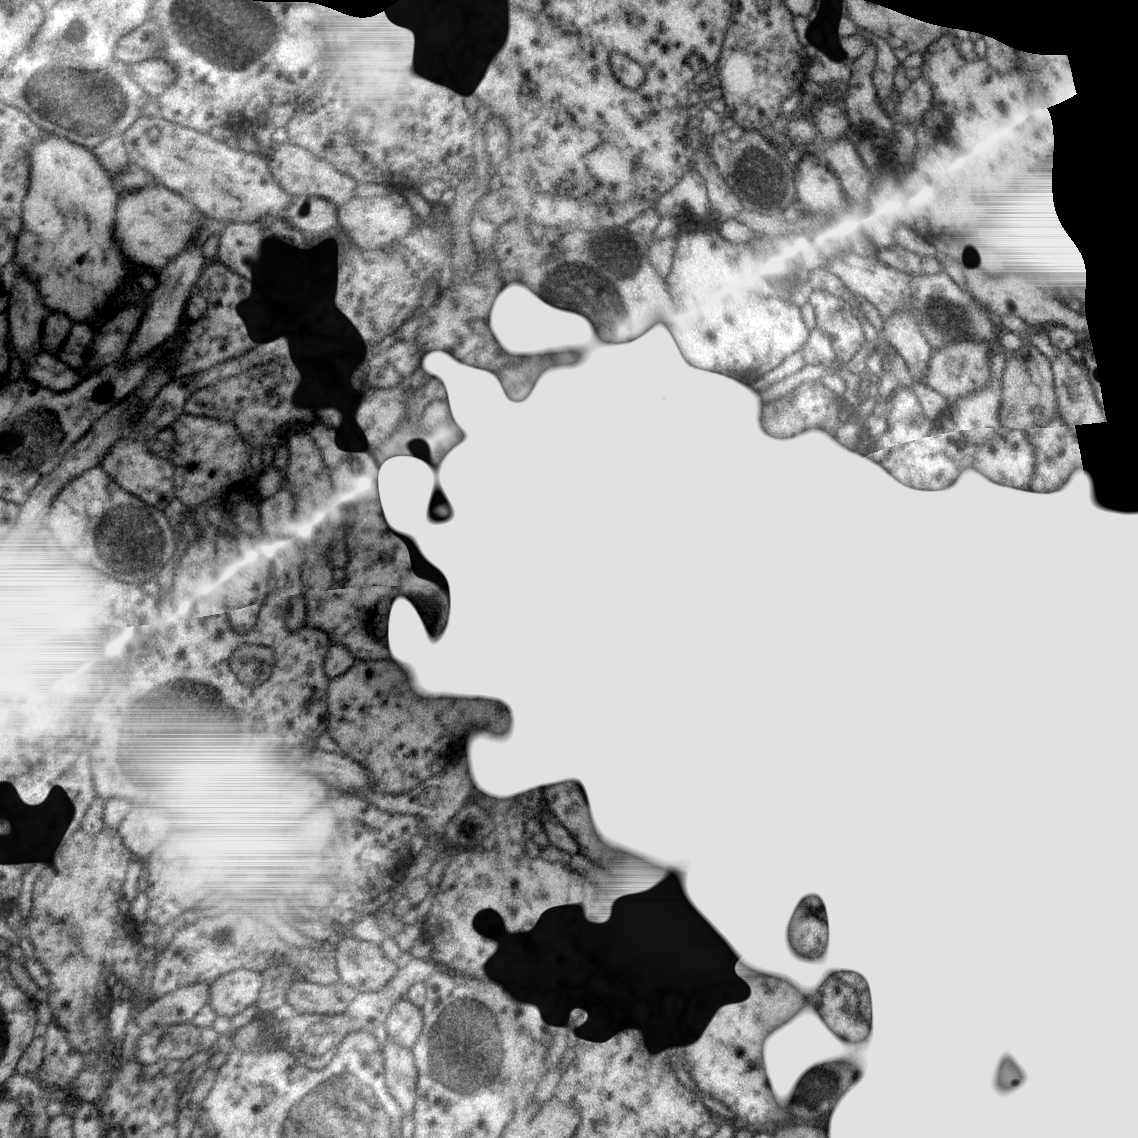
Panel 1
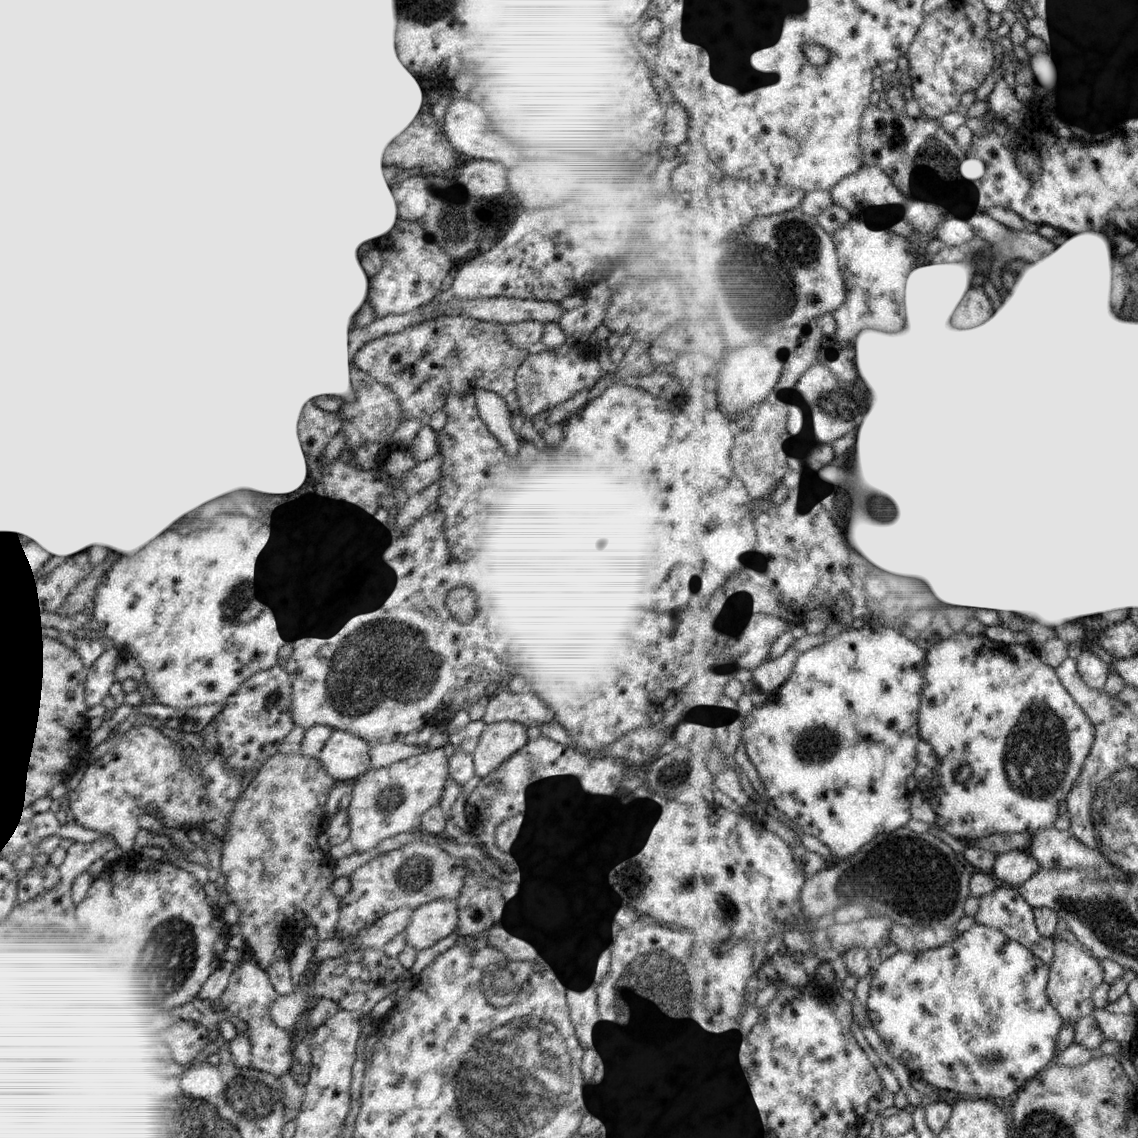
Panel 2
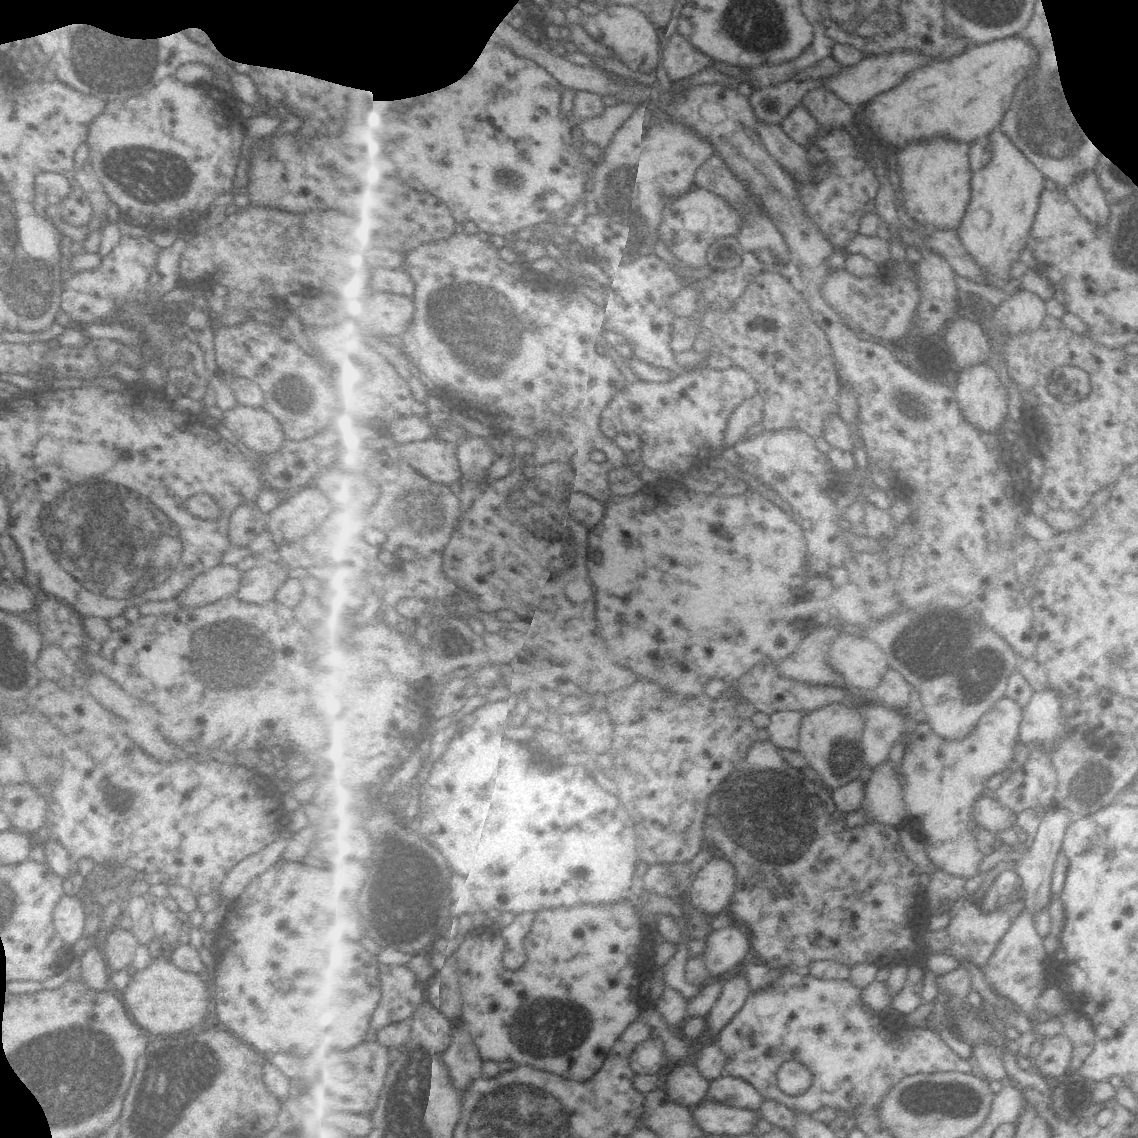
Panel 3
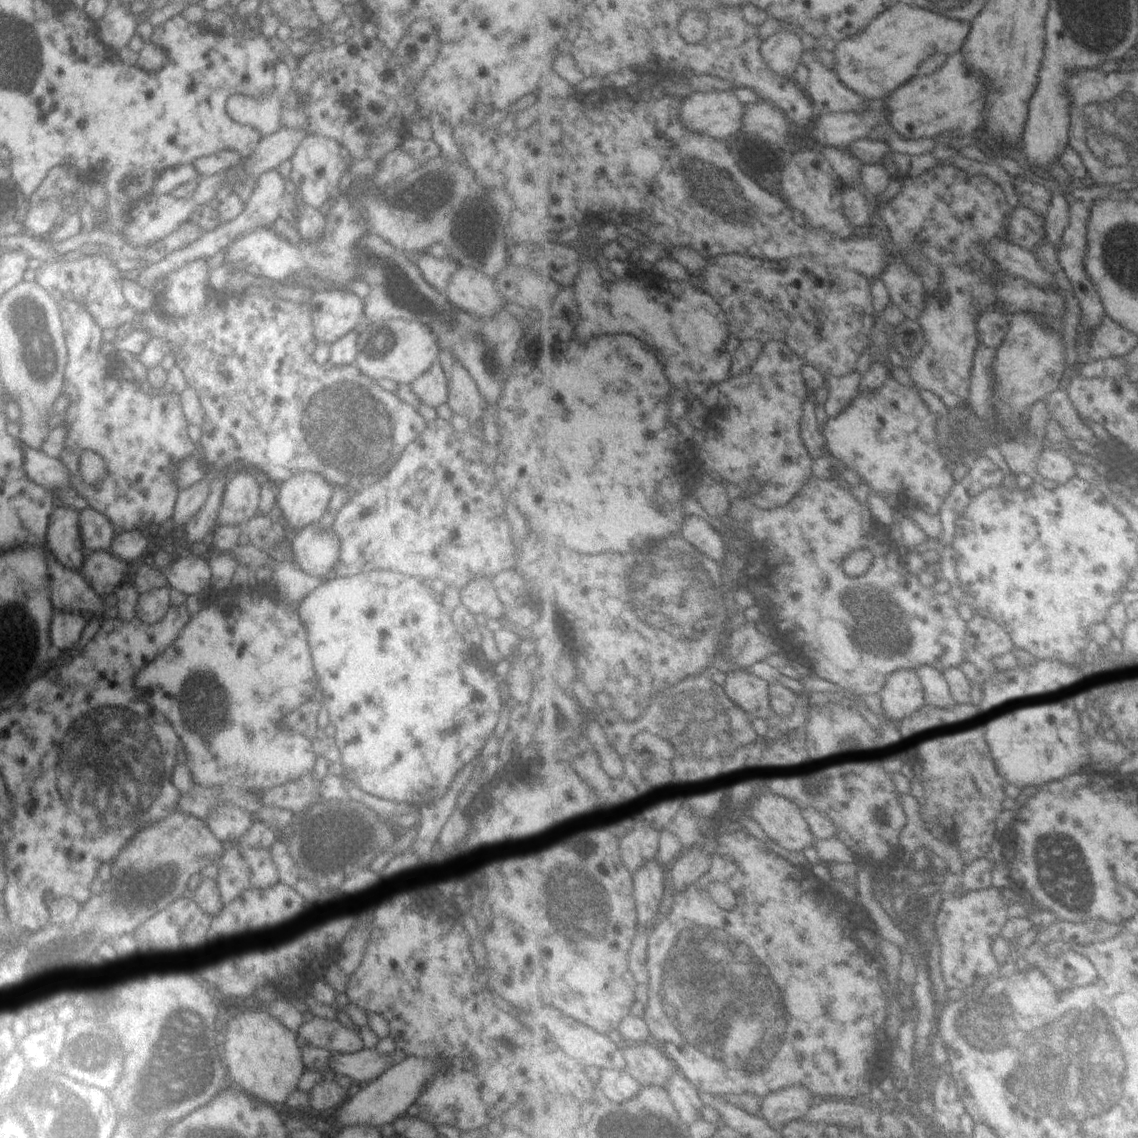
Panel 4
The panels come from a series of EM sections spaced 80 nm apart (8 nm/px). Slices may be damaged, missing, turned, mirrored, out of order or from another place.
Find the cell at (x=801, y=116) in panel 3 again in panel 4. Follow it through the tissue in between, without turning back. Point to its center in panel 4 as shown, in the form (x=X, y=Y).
(x=1025, y=230)

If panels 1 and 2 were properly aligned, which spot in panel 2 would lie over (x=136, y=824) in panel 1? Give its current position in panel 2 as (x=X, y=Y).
(x=335, y=756)

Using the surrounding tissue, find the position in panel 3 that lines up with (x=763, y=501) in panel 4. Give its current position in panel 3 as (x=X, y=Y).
(x=609, y=436)

